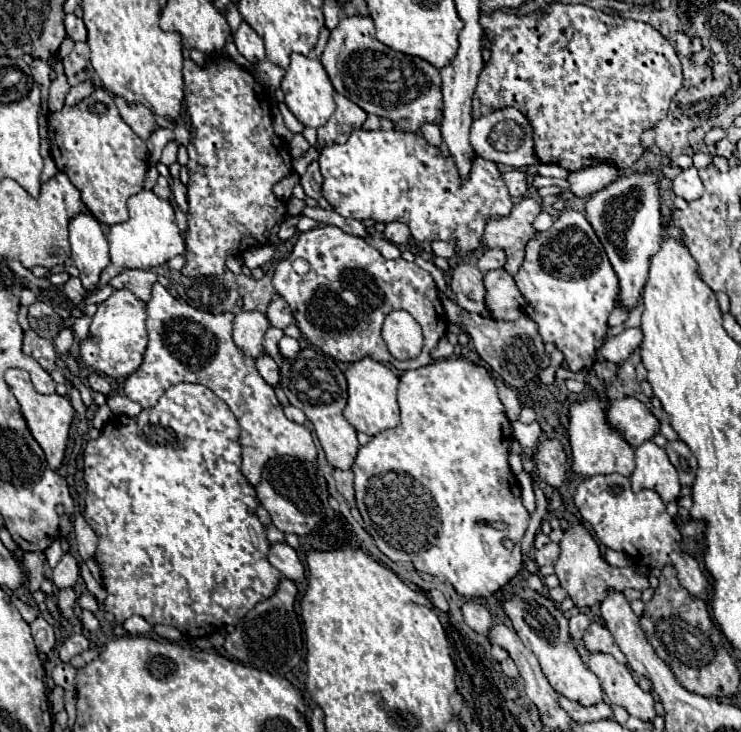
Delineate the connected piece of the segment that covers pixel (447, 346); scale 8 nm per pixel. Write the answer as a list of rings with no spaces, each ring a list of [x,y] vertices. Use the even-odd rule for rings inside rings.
[[[443,336],[439,340],[438,345],[431,351],[431,356],[437,360],[440,358],[448,358],[454,352],[454,346],[447,340],[447,336]]]

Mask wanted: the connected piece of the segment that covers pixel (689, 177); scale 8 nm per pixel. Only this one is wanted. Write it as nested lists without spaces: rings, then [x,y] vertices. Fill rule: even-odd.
[[[689,167],[689,169],[681,171],[673,179],[673,191],[687,201],[699,199],[703,195],[703,183],[699,179],[699,171],[695,167]]]

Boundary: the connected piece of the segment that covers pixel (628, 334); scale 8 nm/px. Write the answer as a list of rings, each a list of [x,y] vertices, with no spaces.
[[[625,329],[619,337],[607,339],[599,351],[595,351],[595,361],[613,361],[623,363],[633,349],[641,345],[641,329]]]

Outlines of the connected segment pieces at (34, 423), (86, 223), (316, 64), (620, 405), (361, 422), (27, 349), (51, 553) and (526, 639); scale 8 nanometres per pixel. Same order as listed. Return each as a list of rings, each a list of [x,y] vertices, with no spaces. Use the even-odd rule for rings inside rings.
[[[9,369],[5,373],[5,383],[13,391],[13,395],[17,397],[17,401],[21,405],[21,411],[23,411],[23,415],[27,419],[27,425],[29,425],[35,441],[45,451],[49,467],[53,471],[57,471],[61,467],[61,461],[63,461],[63,455],[65,455],[65,449],[67,449],[67,441],[69,441],[69,429],[71,429],[71,423],[73,423],[73,417],[75,417],[73,405],[69,403],[67,397],[61,397],[57,393],[55,395],[37,393],[33,389],[33,385],[31,385],[29,373],[23,371],[23,369]]]
[[[77,213],[69,221],[71,259],[79,269],[79,279],[87,291],[95,289],[101,271],[111,263],[109,245],[103,235],[101,223],[89,213]]]
[[[291,53],[291,63],[285,69],[285,75],[281,79],[281,89],[285,93],[285,105],[289,111],[307,127],[321,127],[329,121],[329,117],[335,113],[335,101],[333,101],[333,85],[327,77],[327,71],[323,69],[321,61],[315,57],[305,57],[299,53]]]
[[[633,397],[611,401],[607,407],[607,419],[623,433],[631,447],[639,447],[659,431],[657,417]]]
[[[363,357],[347,367],[345,377],[349,385],[349,399],[343,415],[357,431],[363,431],[367,435],[377,435],[379,431],[391,429],[399,423],[399,405],[397,405],[399,377],[387,365],[371,357]]]
[[[25,331],[25,337],[23,337],[23,353],[33,357],[45,371],[53,371],[57,369],[57,351],[53,347],[53,343],[49,339],[43,339],[39,337],[35,331]]]
[[[53,541],[53,545],[45,551],[45,555],[47,555],[47,563],[49,563],[49,567],[53,569],[53,567],[59,563],[59,559],[65,555],[65,551],[61,549],[61,543],[59,543],[59,541]]]
[[[521,587],[511,599],[503,601],[503,609],[505,609],[507,617],[511,619],[517,635],[525,643],[525,647],[529,647],[537,655],[545,677],[549,679],[551,687],[557,693],[561,693],[569,699],[581,701],[583,705],[593,705],[603,699],[603,691],[601,691],[601,683],[599,683],[597,675],[585,667],[585,663],[581,661],[581,657],[573,645],[573,639],[571,639],[569,627],[567,627],[567,617],[563,615],[561,609],[555,607],[555,603],[551,599],[543,597],[541,593],[529,589],[529,587]]]

